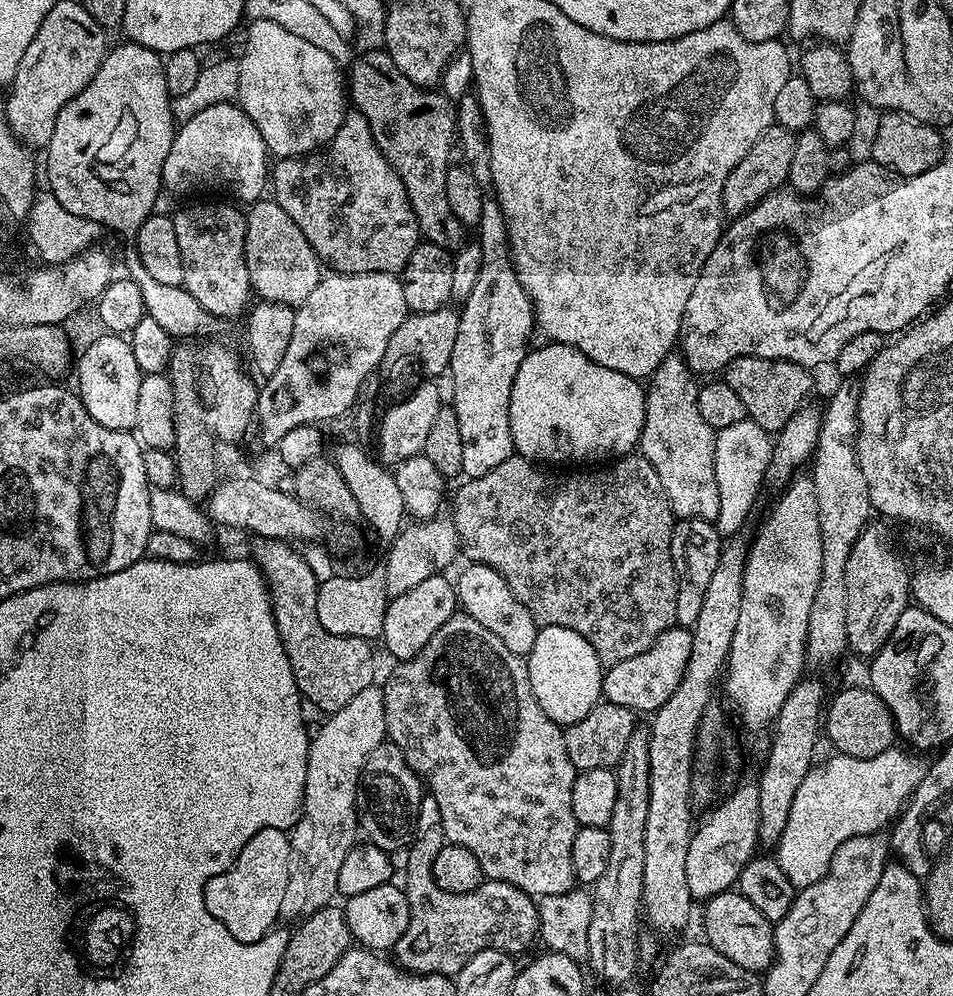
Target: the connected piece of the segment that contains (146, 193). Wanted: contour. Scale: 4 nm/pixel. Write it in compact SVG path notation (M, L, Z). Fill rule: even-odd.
M123 43L117 48L116 45L109 47L102 66L98 66L98 74L94 74L94 78L90 78L86 90L82 90L77 96L70 98L70 102L66 102L66 106L62 106L62 110L58 114L58 122L54 122L54 134L50 134L50 142L46 149L46 155L48 155L46 188L54 198L58 198L58 202L63 208L70 210L70 214L92 220L101 229L113 228L116 232L134 234L140 229L142 222L146 222L146 218L153 215L155 208L152 207L155 206L160 192L162 193L162 162L166 162L166 154L170 154L170 146L176 137L178 124L172 119L173 97L160 98L160 75L164 73L164 68L152 68L152 55L156 52L141 44Z

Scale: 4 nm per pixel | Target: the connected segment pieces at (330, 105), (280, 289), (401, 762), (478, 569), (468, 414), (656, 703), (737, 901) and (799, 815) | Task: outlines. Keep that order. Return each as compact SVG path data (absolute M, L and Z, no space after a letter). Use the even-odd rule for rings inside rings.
M252 20L249 25L244 53L238 56L241 110L258 126L258 134L262 134L273 157L306 156L323 148L344 121L346 76L341 65L326 50L290 34L278 22Z
M261 198L247 209L244 253L252 291L260 300L299 306L310 298L322 278L320 259L310 242L306 242L306 234L294 226L294 218L272 198Z
M391 742L377 746L370 758L366 758L360 772L360 787L356 790L356 815L363 835L365 832L371 843L389 854L395 853L395 848L407 849L416 835L421 799L422 781L406 762L402 750Z
M468 562L465 565L460 577L455 577L454 580L456 599L463 615L474 618L474 622L486 626L490 634L495 634L506 645L510 654L527 658L530 650L534 650L534 638L538 631L536 619L530 614L530 610L526 610L526 606L522 606L522 602L518 602L518 598L514 598L514 590L510 590L506 578L502 578L498 570L485 564Z
M485 199L478 231L482 270L478 273L478 282L474 282L474 290L470 290L459 309L458 338L454 338L454 354L448 363L448 372L452 376L450 407L454 414L458 414L458 427L462 433L462 473L468 478L490 474L494 466L514 455L510 438L510 390L514 386L518 366L530 350L530 334L536 328L536 309L532 307L532 299L526 290L522 290L522 282L518 282L516 267L512 265L512 250L508 246L508 222L496 199Z
M673 626L654 641L642 654L634 654L634 658L626 658L626 662L611 665L604 672L602 696L609 704L626 706L637 714L654 714L678 690L678 682L682 682L686 662L690 662L692 650L692 634L687 627Z
M729 890L707 901L704 908L703 939L743 969L763 974L776 958L776 933L773 921L765 916L738 890Z
M893 746L882 750L882 754L874 758L850 758L832 754L825 764L817 763L806 774L806 778L802 778L802 786L798 786L798 794L794 794L794 806L790 808L786 830L782 830L782 838L774 849L774 858L778 866L782 866L782 874L790 878L797 890L818 882L828 873L830 858L834 858L834 852L838 850L838 846L842 846L842 842L855 836L883 833L883 828L887 829L897 819L901 810L912 799L912 791L916 789L918 782L922 782L926 767L919 755L903 750L908 751L903 747Z

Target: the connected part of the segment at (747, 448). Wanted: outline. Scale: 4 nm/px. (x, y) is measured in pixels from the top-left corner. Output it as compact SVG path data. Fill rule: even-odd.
M749 419L717 431L714 470L718 478L720 509L714 523L721 537L731 538L737 535L743 529L740 527L747 522L748 515L760 496L760 487L765 487L766 484L773 443L770 433Z

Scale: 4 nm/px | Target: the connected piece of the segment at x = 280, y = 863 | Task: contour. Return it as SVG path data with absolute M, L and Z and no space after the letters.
M281 827L260 828L253 838L245 841L235 863L205 881L204 910L213 920L219 921L237 943L259 943L263 936L269 935L271 927L283 913L293 859L291 839Z

